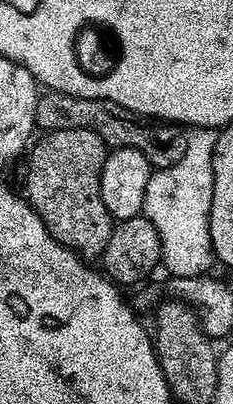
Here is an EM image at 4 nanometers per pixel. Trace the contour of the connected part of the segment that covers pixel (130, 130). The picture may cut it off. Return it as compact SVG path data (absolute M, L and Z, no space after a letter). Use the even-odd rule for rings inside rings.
M49 92L37 103L37 126L42 131L50 130L86 130L95 132L104 140L106 147L135 148L147 156L150 166L161 170L179 163L187 151L189 135L180 125L146 118L136 114L123 104L115 104L102 98L80 98L77 94Z

